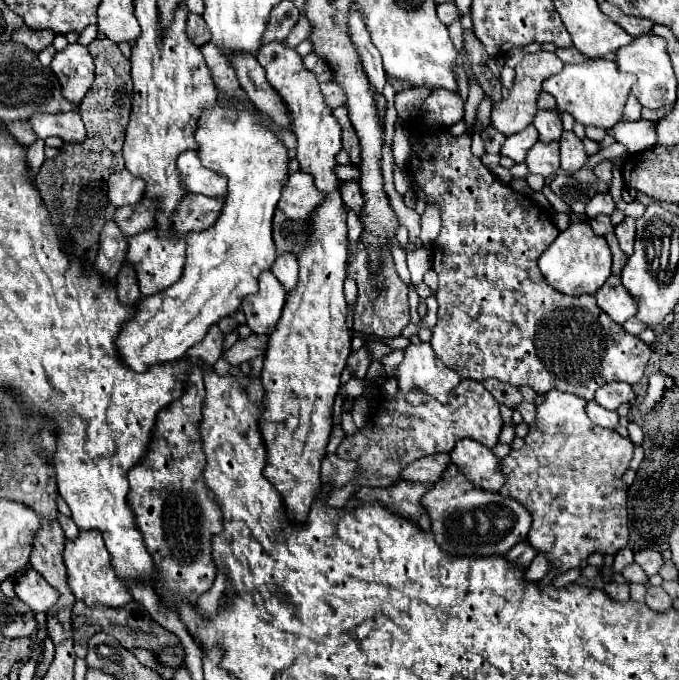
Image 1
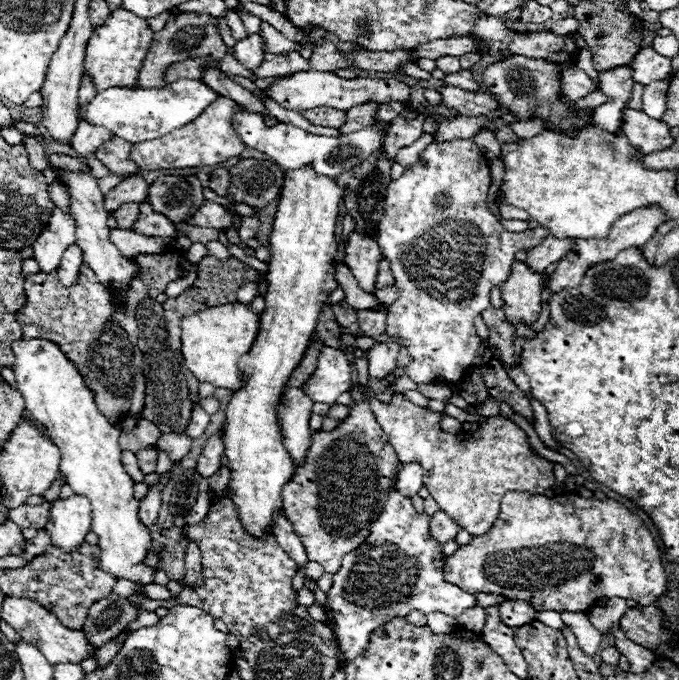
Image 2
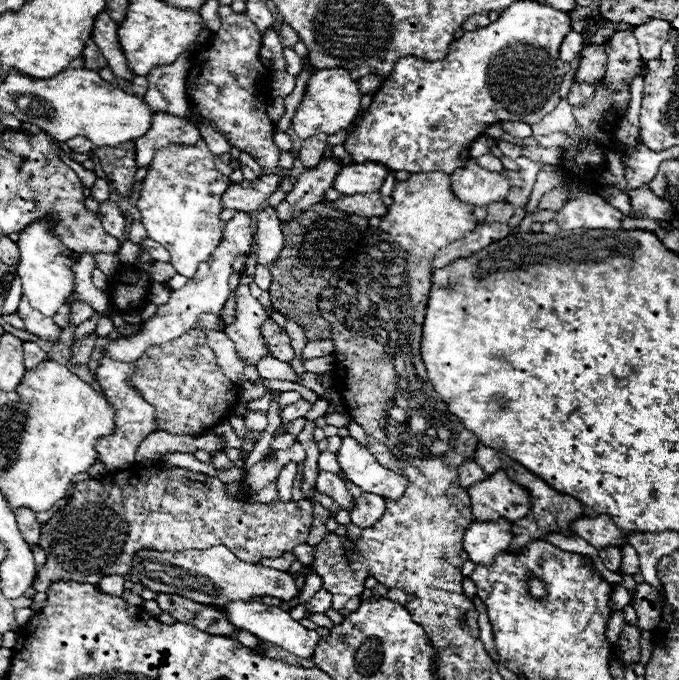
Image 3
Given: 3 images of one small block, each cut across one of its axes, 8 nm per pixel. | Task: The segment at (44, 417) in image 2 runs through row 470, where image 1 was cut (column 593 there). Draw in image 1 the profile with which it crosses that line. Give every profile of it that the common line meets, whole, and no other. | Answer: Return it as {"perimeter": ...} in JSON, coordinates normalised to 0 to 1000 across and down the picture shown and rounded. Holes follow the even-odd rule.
{"perimeter":[[[866,88],[860,94],[834,94],[825,109],[804,115],[798,121],[798,129],[819,144],[822,162],[842,168],[848,179],[895,191],[913,179],[931,124],[934,112],[913,109],[910,97],[901,88]]]}

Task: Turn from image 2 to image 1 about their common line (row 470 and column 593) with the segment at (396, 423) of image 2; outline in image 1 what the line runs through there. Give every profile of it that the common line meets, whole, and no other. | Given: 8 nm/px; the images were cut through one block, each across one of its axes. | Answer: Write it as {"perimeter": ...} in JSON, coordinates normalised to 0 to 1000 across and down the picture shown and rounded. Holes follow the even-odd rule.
{"perimeter":[[[804,576],[801,591],[789,600],[789,615],[772,644],[772,656],[760,665],[751,665],[739,676],[739,697],[745,709],[733,724],[739,724],[739,729],[763,735],[781,753],[784,774],[778,782],[778,800],[795,815],[804,815],[807,832],[819,844],[851,835],[857,824],[863,824],[875,812],[907,815],[913,806],[925,803],[925,718],[916,709],[916,697],[925,691],[934,653],[898,629],[878,629],[863,612],[860,594],[863,591],[857,585],[837,576]]]}

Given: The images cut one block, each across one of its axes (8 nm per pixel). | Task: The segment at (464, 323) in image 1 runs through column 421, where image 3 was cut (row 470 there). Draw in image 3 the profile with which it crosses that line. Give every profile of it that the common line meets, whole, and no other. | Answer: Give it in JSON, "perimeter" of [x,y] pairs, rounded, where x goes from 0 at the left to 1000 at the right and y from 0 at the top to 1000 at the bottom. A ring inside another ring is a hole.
{"perimeter":[[[230,682],[218,688],[194,685],[153,700],[150,706],[127,706],[109,712],[103,738],[88,747],[65,774],[59,806],[68,812],[68,829],[50,853],[53,871],[68,871],[77,856],[130,856],[144,859],[150,847],[189,844],[194,824],[206,809],[233,812],[271,812],[271,809],[303,809],[312,803],[333,803],[359,826],[380,826],[386,821],[409,821],[433,803],[451,797],[459,771],[457,735],[442,738],[401,738],[401,741],[362,741],[362,735],[336,732],[330,712],[321,703],[309,703],[297,694],[280,694],[259,685]]]}

